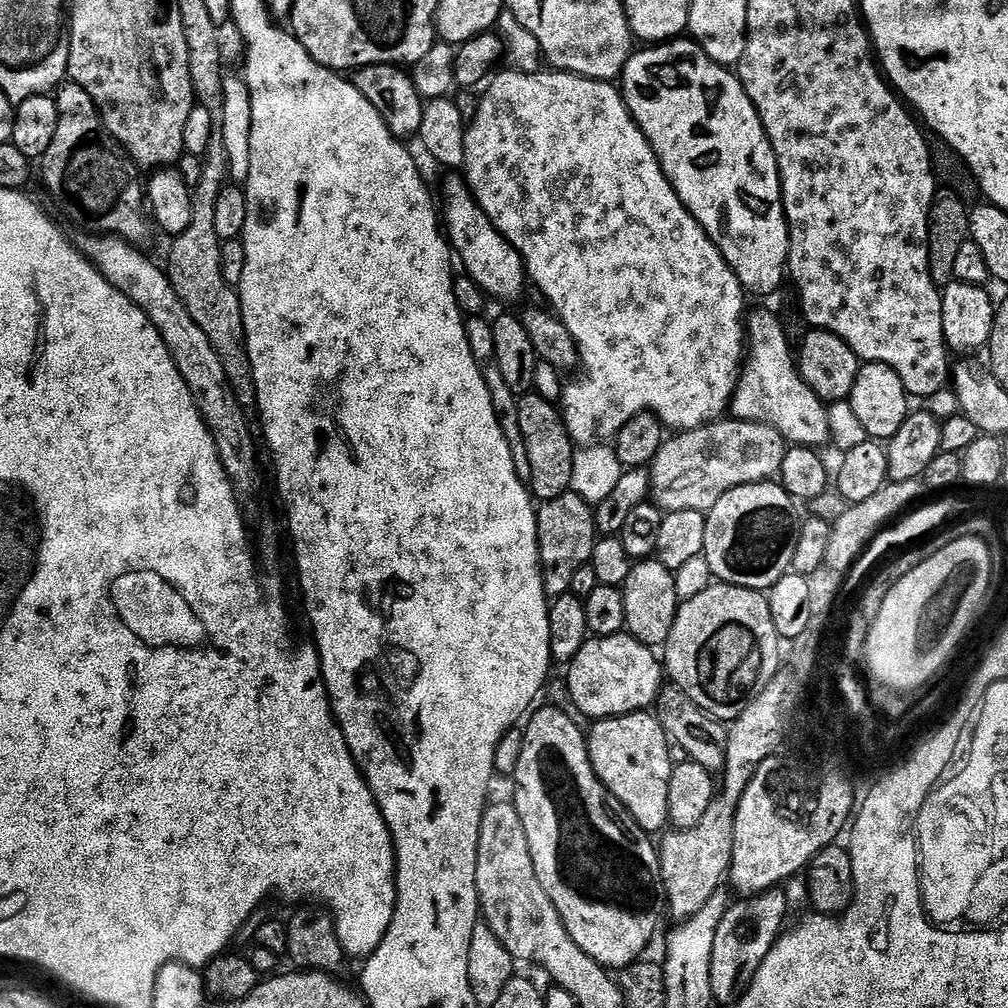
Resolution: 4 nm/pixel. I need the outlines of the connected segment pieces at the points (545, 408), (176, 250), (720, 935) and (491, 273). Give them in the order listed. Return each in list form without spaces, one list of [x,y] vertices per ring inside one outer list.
[[[531,395],[520,396],[509,406],[508,413],[505,416],[503,413],[502,427],[521,484],[537,501],[543,502],[569,491],[574,444],[562,419],[561,409],[556,409],[549,397]]]
[[[196,218],[184,232],[168,240],[168,253],[162,259],[164,274],[188,319],[202,330],[216,360],[220,362],[223,376],[229,385],[240,386],[246,382],[247,356],[242,347],[239,300],[233,285],[227,284],[218,270],[218,239],[207,219]]]
[[[771,890],[741,897],[717,919],[710,960],[711,990],[715,1001],[726,1002],[730,999],[730,1002],[742,970],[764,960],[779,939],[786,916],[786,902],[778,892]]]
[[[448,175],[450,176],[440,184],[440,196],[444,199],[442,224],[455,259],[460,259],[460,264],[464,267],[461,269],[480,287],[481,292],[489,297],[497,296],[500,300],[518,299],[524,292],[524,284],[526,285],[523,260],[513,250],[512,245],[497,232],[488,215],[480,209],[463,175]]]

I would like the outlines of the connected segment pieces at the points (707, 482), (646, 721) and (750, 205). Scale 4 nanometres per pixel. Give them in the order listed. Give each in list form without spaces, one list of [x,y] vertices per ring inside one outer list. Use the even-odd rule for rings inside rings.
[[[721,418],[711,424],[703,424],[700,428],[695,428],[689,432],[681,432],[673,435],[671,438],[673,440],[665,439],[663,443],[661,443],[660,449],[657,450],[656,456],[653,457],[650,465],[650,500],[656,508],[663,510],[665,513],[676,511],[698,511],[703,514],[707,513],[709,508],[716,505],[716,497],[720,496],[723,492],[729,492],[730,490],[734,490],[743,484],[758,484],[767,481],[769,478],[775,477],[777,475],[777,469],[780,466],[780,460],[783,458],[786,451],[786,444],[780,433],[775,432],[772,428],[769,428],[767,424],[755,424],[753,420]]]
[[[651,711],[628,712],[624,716],[610,716],[607,720],[597,720],[591,725],[592,733],[587,733],[588,757],[596,777],[603,782],[612,797],[624,807],[625,812],[643,832],[663,833],[668,819],[668,779],[672,777],[674,760],[668,757],[670,741],[665,736],[662,726]]]
[[[691,38],[670,39],[641,48],[625,61],[618,80],[628,113],[653,148],[672,189],[720,251],[742,288],[749,293],[770,295],[784,276],[786,280],[788,221],[784,219],[776,156],[740,77],[725,65],[712,61]]]

